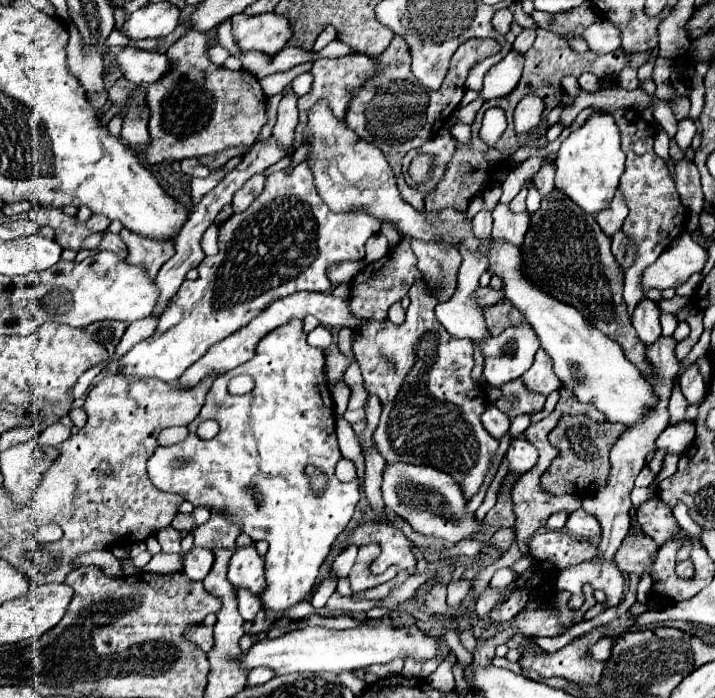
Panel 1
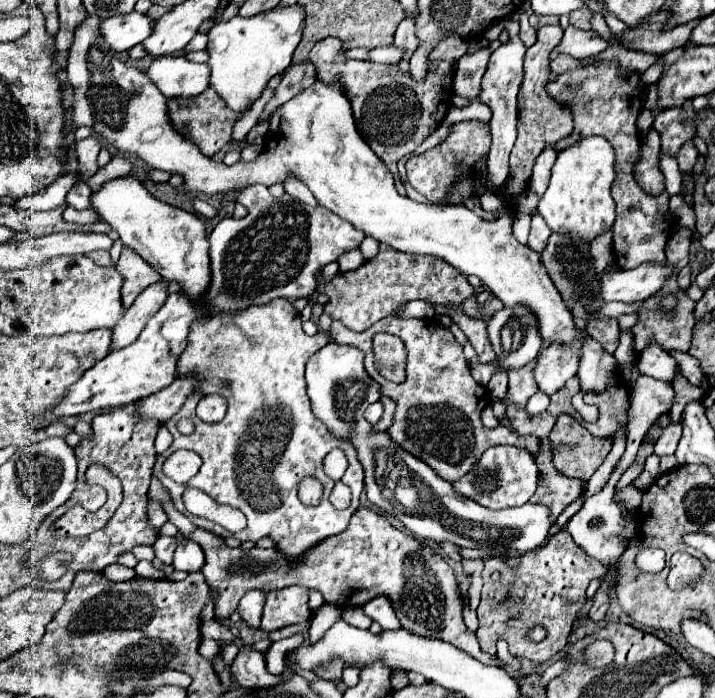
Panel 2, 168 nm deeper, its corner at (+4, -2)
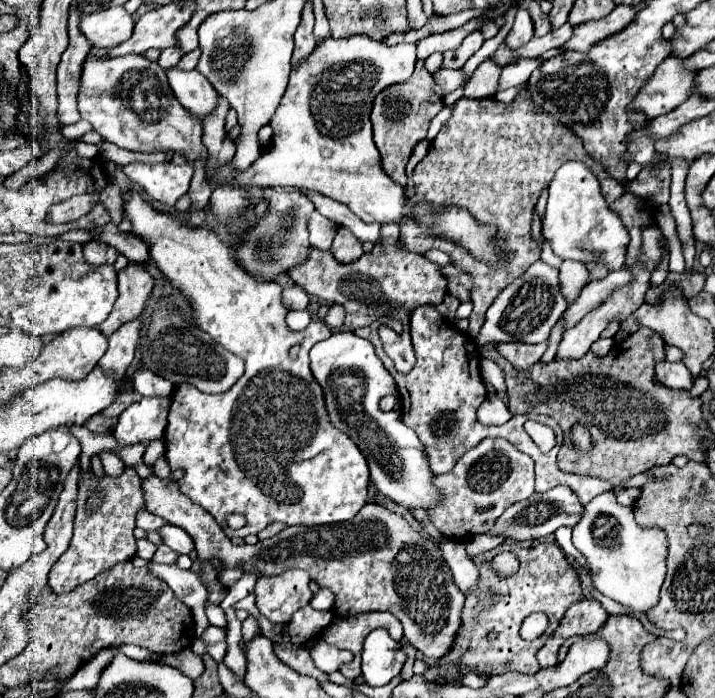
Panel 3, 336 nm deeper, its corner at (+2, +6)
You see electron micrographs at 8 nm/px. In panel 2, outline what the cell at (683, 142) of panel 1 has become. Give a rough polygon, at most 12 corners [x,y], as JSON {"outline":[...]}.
{"outline":[[687,140],[679,152],[677,162],[683,174],[693,170],[697,148]]}

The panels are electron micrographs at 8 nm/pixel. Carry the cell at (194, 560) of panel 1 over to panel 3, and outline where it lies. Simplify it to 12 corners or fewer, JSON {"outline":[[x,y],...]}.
{"outline":[[165,524],[159,536],[177,554],[195,548],[179,526]]}

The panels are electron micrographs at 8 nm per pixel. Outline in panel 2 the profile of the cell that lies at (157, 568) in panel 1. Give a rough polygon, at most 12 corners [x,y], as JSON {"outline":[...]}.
{"outline":[[152,477],[149,497],[162,504],[171,500],[166,488]]}

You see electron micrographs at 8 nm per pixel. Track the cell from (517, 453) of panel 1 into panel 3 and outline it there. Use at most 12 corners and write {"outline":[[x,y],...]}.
{"outline":[[485,438],[451,472],[431,524],[469,542],[535,490],[533,462]]}

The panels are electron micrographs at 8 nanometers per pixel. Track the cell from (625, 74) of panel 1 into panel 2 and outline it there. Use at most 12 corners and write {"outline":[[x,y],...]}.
{"outline":[[569,26],[557,48],[583,60],[609,44],[593,30]]}

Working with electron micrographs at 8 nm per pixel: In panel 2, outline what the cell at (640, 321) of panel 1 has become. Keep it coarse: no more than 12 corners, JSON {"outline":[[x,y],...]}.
{"outline":[[655,340],[639,352],[639,372],[671,382],[677,362]]}

